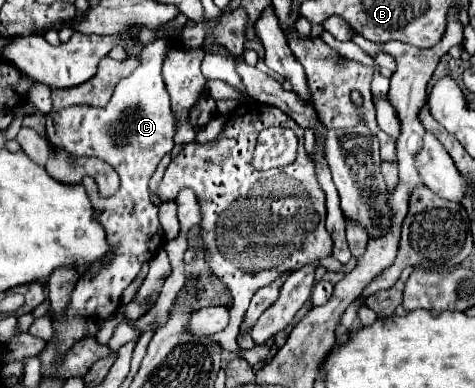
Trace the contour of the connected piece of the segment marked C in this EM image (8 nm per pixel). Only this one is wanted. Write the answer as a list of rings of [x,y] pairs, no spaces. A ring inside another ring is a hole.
[[[145,57],[143,61],[145,63],[139,65],[129,77],[117,83],[113,97],[105,107],[71,105],[61,111],[47,113],[47,141],[51,149],[63,149],[73,159],[97,157],[109,163],[121,179],[119,191],[107,199],[100,197],[93,178],[86,176],[82,181],[95,207],[97,221],[107,233],[109,251],[105,257],[97,259],[85,269],[73,291],[67,317],[59,323],[53,323],[61,351],[67,351],[77,339],[95,335],[99,331],[99,327],[119,309],[123,289],[137,277],[143,263],[153,259],[161,247],[161,239],[165,241],[159,209],[151,203],[147,185],[163,155],[173,147],[177,117],[171,109],[171,99],[161,77],[159,59]]]

